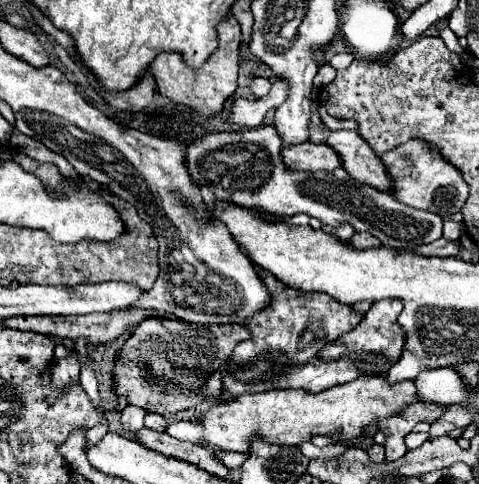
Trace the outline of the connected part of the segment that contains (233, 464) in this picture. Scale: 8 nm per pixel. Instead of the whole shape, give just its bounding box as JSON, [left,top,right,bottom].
[221,452,249,468]

